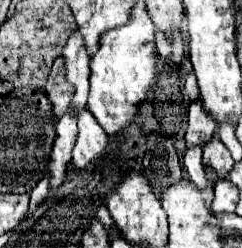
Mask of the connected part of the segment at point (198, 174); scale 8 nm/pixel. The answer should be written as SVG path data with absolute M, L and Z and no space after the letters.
M197 146L197 148L187 148L187 150L183 152L181 160L183 160L183 168L185 168L185 172L189 174L191 182L193 182L199 190L203 190L203 188L207 186L207 178L205 178L203 164L201 164L201 148L199 148L199 146Z

